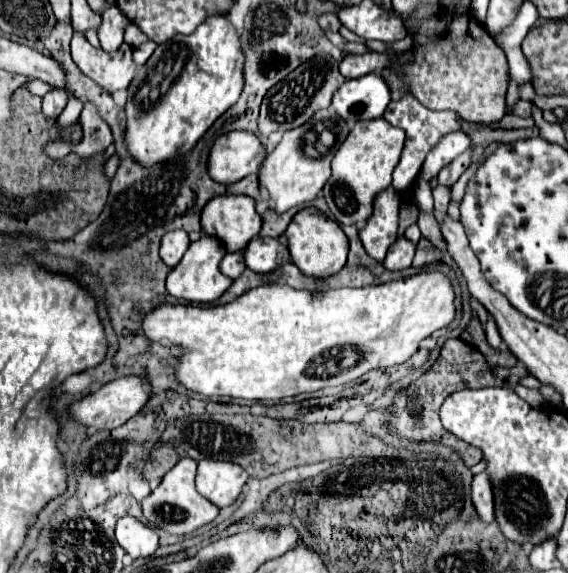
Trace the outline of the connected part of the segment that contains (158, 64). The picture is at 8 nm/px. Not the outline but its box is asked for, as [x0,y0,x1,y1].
[125,16,243,168]

